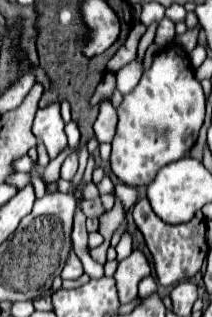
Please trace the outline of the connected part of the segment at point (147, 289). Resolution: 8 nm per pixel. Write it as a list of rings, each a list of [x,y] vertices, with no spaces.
[[[147,277],[143,279],[138,285],[138,295],[141,295],[141,298],[149,297],[152,293],[157,291],[157,284],[154,277]]]

